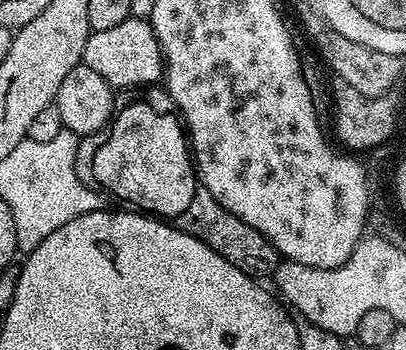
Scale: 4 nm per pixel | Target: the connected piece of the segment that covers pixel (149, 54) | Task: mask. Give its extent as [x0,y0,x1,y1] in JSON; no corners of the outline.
[82,18,164,90]

